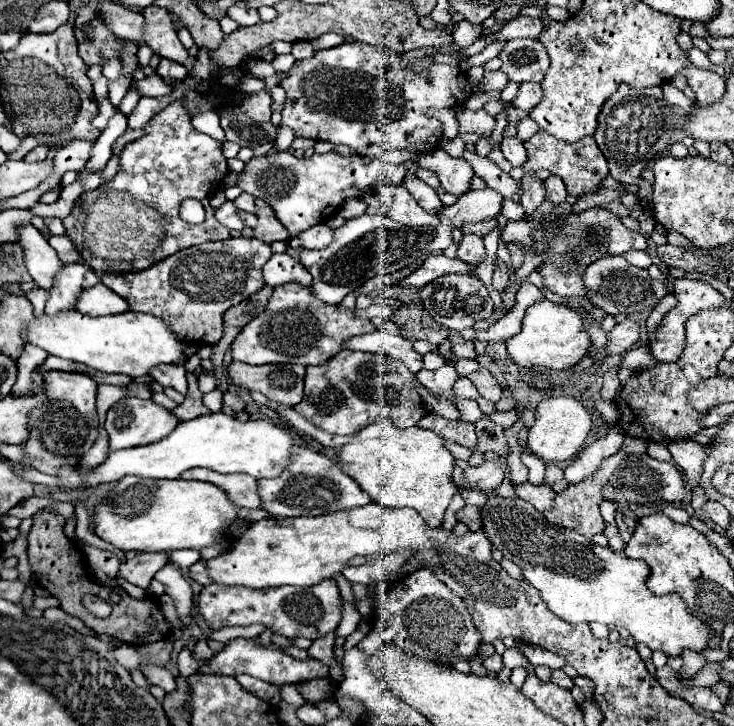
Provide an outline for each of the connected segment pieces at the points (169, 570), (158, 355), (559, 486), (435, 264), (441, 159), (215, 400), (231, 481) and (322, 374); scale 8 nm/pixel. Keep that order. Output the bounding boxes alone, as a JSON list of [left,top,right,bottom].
[[155,564,193,626],[23,310,185,378],[545,464,569,492],[401,254,475,288],[419,150,475,196],[203,388,223,413],[181,468,263,508],[293,350,433,436]]

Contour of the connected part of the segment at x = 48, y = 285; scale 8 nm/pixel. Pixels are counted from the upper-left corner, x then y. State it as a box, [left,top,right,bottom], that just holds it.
[19,224,63,290]

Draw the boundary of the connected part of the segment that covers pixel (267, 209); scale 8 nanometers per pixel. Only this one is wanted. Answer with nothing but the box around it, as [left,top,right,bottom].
[255,200,291,244]

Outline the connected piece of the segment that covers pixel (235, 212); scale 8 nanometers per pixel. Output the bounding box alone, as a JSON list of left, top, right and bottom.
[215,202,245,232]

